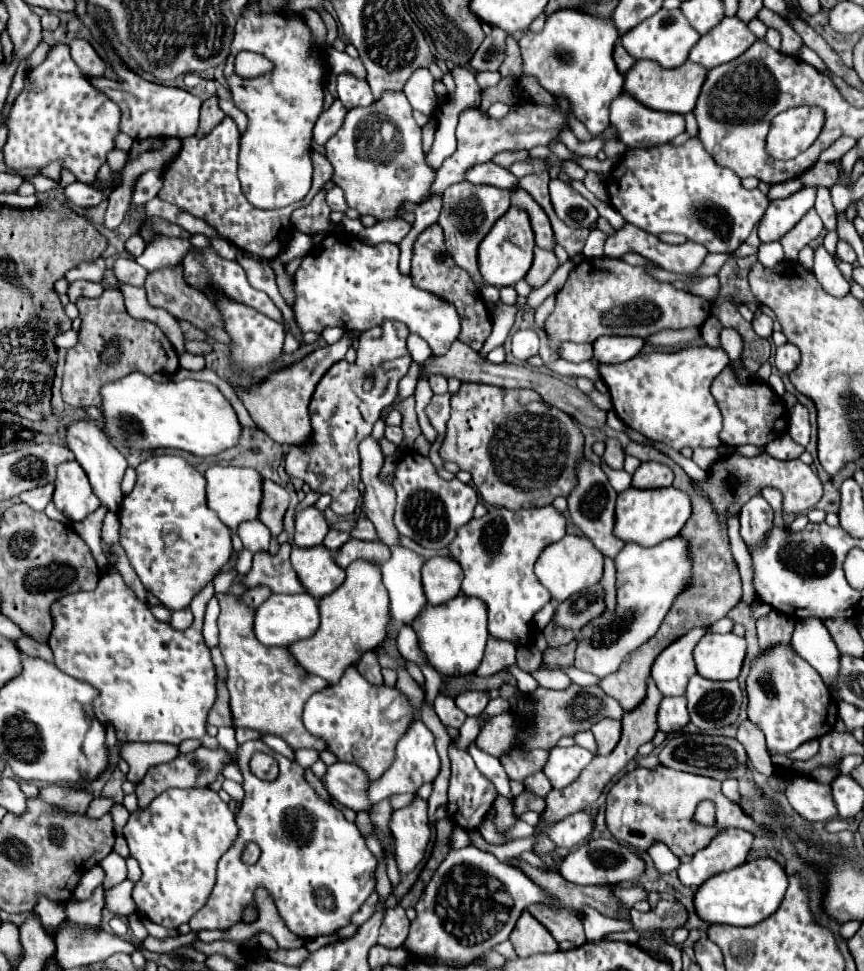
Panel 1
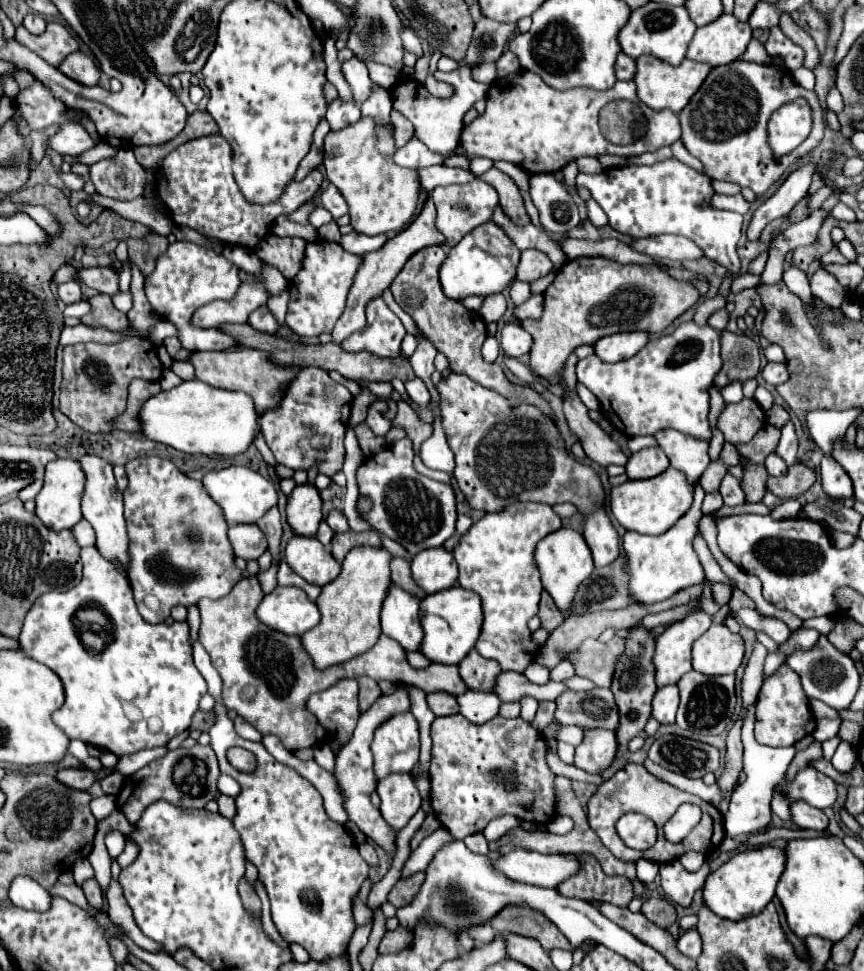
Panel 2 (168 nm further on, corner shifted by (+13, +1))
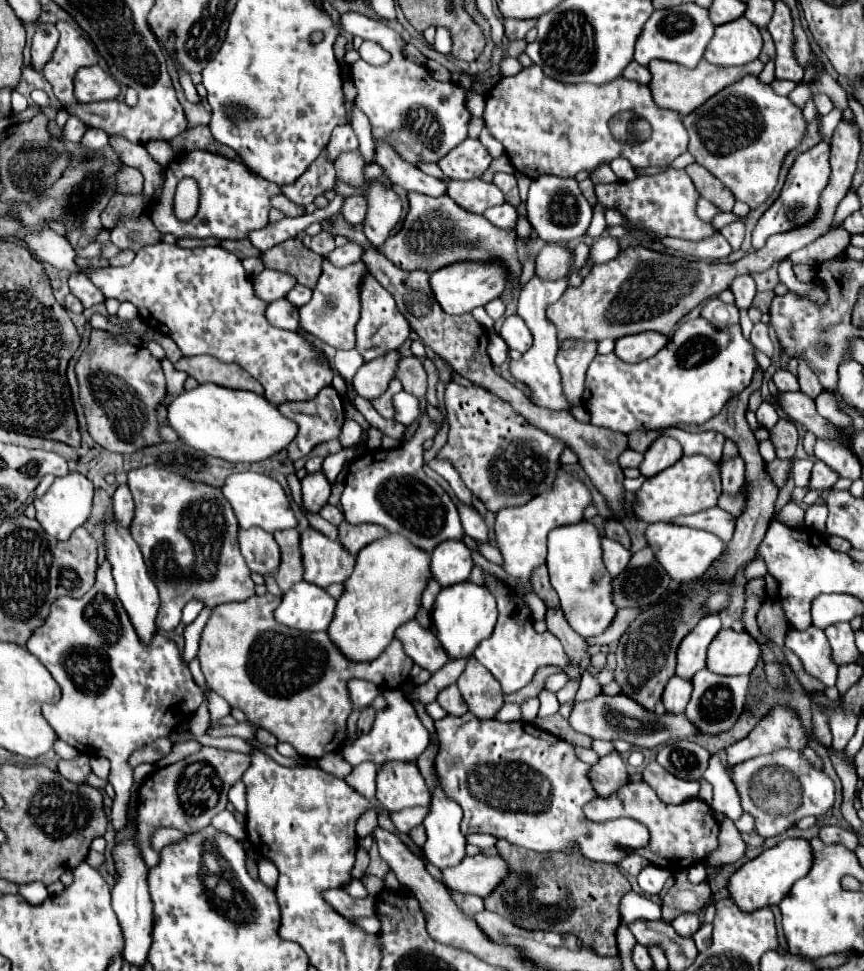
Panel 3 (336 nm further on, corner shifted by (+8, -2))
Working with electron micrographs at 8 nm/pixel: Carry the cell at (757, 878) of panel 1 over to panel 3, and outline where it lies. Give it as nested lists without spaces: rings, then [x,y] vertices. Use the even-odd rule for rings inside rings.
[[[785,839],[779,845],[763,851],[759,857],[747,861],[743,867],[739,867],[729,877],[729,883],[727,883],[729,897],[745,913],[753,913],[759,907],[779,905],[779,901],[789,893],[793,883],[807,875],[809,867],[811,867],[809,843],[803,841],[803,839]]]

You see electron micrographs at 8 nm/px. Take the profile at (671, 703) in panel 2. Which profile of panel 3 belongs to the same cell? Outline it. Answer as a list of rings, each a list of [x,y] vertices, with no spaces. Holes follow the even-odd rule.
[[[671,677],[665,691],[663,691],[663,705],[669,713],[683,713],[685,705],[691,697],[691,681],[685,681],[681,677]]]

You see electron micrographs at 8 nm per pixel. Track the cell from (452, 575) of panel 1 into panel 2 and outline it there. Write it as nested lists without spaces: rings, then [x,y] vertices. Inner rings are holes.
[[[428,548],[414,556],[412,578],[428,594],[452,588],[458,578],[458,564],[452,552],[444,548]]]

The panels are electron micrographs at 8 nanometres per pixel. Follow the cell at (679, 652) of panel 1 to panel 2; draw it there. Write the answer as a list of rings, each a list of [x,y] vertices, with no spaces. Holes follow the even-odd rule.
[[[706,612],[690,614],[686,620],[666,628],[656,642],[654,666],[656,684],[676,684],[688,670],[692,670],[692,644],[712,626],[712,618]]]

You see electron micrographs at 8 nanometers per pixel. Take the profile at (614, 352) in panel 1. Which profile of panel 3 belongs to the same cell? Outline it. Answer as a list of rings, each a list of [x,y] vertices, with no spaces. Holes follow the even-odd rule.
[[[637,333],[617,339],[613,353],[625,363],[639,363],[653,357],[665,343],[667,337],[661,333]]]

